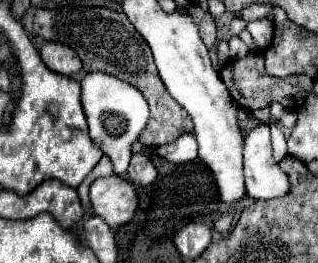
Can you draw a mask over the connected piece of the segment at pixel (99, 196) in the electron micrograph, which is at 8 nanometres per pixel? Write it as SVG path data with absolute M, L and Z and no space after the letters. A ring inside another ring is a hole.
M119 175L99 177L91 183L93 211L103 217L113 229L129 223L137 211L137 189L133 183Z

